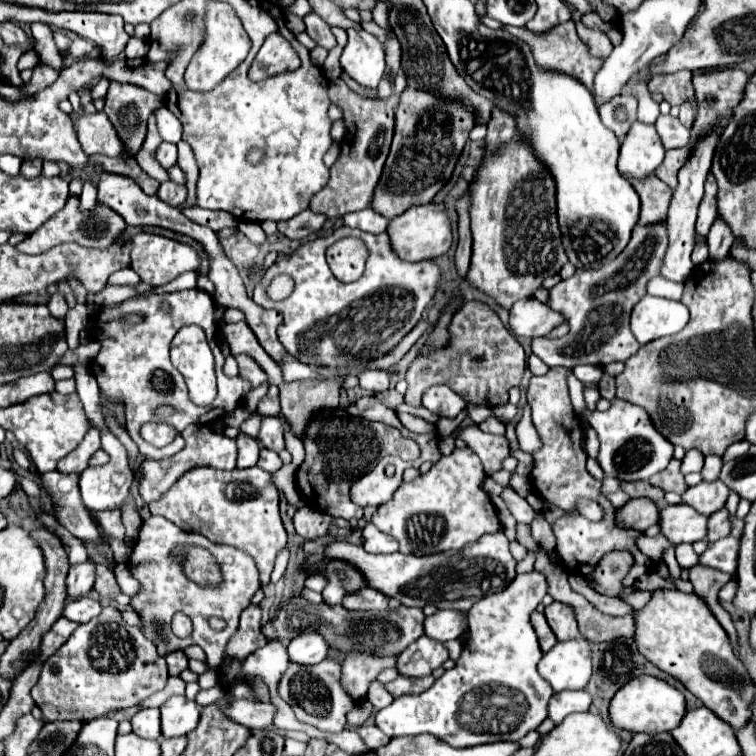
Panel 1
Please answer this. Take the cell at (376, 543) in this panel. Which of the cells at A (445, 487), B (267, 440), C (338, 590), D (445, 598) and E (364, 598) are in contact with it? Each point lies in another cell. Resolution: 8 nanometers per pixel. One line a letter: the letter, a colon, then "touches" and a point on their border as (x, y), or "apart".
A: touches (386, 533)
B: apart
C: apart
D: touches (376, 553)
E: apart

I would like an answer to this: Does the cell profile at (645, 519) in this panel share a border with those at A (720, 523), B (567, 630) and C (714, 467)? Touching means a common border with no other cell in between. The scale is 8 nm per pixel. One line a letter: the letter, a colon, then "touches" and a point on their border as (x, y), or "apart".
A: apart
B: apart
C: apart

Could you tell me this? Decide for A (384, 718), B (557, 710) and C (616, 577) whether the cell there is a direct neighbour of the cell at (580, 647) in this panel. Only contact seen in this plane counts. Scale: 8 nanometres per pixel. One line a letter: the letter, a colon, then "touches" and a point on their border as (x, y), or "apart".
A: touches (541, 676)
B: touches (569, 689)
C: apart

